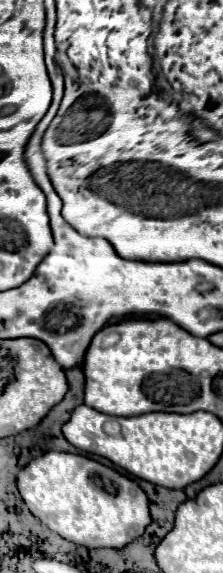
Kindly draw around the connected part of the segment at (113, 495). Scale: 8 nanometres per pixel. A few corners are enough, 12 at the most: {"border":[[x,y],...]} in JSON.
{"border":[[48,451],[18,475],[60,537],[122,549],[150,525],[138,483]]}

